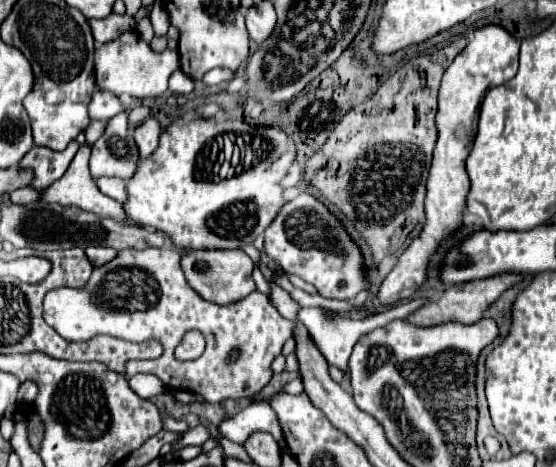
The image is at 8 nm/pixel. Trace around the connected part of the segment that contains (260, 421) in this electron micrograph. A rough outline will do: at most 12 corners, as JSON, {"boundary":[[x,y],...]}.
{"boundary":[[267,401],[251,403],[219,425],[239,445],[257,431],[283,439]]}

